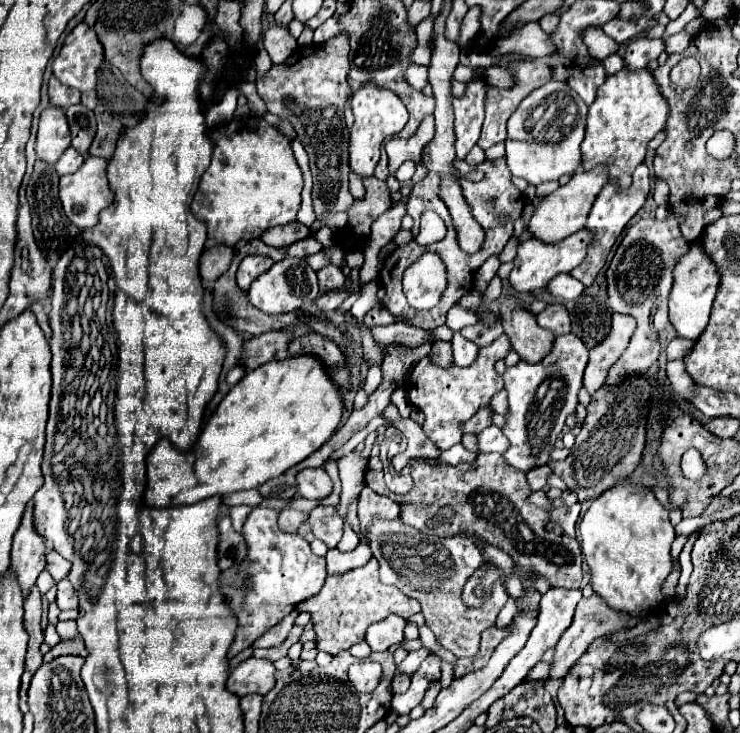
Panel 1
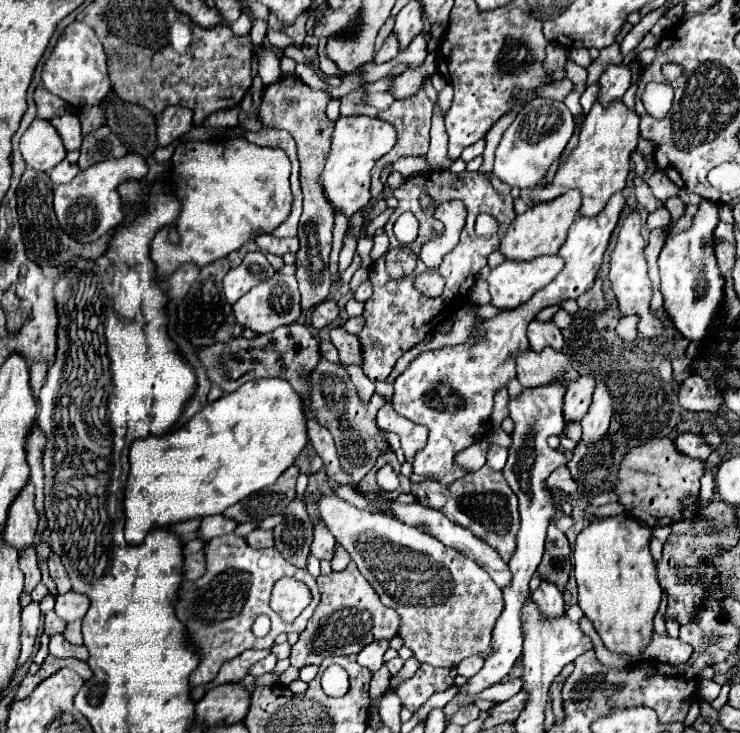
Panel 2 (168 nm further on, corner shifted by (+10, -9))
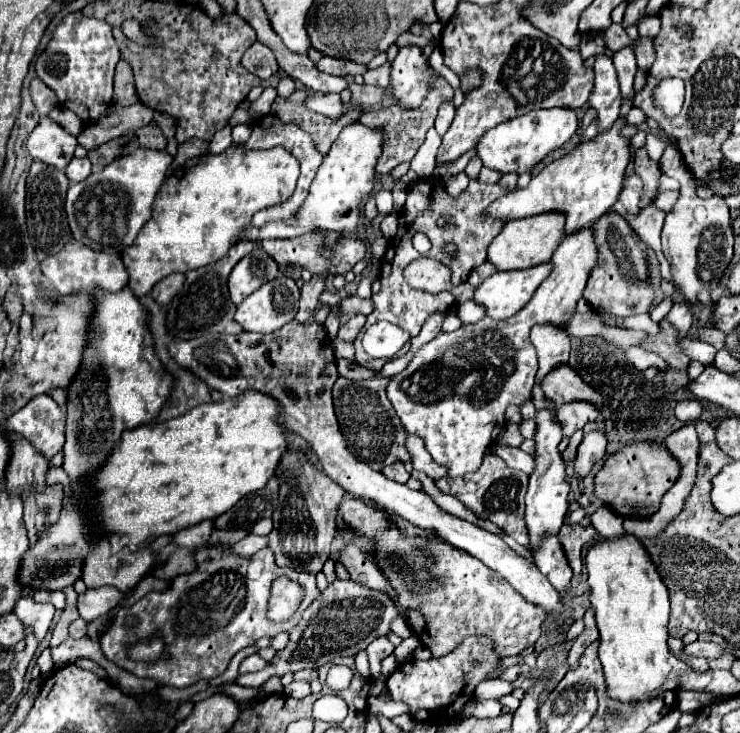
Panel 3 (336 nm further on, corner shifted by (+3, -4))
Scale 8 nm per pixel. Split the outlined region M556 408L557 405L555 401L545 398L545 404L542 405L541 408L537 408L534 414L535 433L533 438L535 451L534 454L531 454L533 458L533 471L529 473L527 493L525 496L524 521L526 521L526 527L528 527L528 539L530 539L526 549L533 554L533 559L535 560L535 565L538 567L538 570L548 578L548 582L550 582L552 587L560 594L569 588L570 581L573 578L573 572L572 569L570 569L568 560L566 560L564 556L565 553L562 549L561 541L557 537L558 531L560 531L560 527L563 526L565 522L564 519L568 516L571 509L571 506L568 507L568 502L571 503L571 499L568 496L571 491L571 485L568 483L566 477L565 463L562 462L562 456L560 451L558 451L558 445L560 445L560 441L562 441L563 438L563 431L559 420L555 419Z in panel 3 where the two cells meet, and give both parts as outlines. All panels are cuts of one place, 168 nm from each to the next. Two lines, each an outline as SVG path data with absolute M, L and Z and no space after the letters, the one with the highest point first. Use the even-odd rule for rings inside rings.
M545 398L545 404L541 408L537 408L534 414L535 422L535 451L531 454L533 458L533 471L529 473L527 493L525 496L525 513L524 521L528 530L528 545L526 549L532 554L535 554L544 539L551 538L551 536L558 536L560 527L565 522L564 519L568 516L571 506L568 507L568 502L571 499L570 493L571 485L568 483L565 463L562 462L562 456L558 451L558 445L563 438L562 427L559 420L555 419L555 410L557 408L556 402L552 399Z
M554 535L544 539L533 554L535 565L548 578L548 582L558 591L567 591L573 578L572 569L565 558L561 541Z

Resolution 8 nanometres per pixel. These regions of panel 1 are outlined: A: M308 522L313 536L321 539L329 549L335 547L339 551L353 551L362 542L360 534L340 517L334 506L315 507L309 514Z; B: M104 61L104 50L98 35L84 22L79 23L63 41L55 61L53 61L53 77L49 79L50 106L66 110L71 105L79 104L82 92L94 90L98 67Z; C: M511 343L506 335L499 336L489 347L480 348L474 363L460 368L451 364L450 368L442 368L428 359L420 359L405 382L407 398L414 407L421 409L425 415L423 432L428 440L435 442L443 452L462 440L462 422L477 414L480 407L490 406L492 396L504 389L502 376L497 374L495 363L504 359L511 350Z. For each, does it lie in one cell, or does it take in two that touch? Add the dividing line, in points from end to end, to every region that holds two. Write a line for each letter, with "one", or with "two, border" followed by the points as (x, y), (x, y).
A: two, border (344, 519), (342, 534), (336, 544), (337, 547)
B: two, border (53, 76), (65, 85), (76, 88), (81, 92)
C: one

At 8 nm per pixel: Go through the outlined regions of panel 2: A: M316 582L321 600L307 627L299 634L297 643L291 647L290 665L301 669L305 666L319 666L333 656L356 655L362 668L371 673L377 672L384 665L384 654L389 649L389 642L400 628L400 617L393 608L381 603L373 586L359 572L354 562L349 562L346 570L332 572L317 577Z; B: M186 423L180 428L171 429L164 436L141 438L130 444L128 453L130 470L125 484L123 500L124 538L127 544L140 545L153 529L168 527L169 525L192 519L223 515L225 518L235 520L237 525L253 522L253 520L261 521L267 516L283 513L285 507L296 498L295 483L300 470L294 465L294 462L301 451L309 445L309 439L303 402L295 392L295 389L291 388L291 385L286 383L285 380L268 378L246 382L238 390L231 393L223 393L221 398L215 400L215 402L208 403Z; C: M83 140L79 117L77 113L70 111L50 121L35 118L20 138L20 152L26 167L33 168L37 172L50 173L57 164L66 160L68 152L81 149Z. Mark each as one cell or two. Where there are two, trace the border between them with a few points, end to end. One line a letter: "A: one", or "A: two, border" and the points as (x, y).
A: two, border (388, 640), (380, 639), (368, 643), (356, 655)
B: two, border (293, 465), (291, 464), (272, 484), (262, 487), (233, 503), (223, 514)
C: two, border (50, 120), (59, 136), (67, 152)

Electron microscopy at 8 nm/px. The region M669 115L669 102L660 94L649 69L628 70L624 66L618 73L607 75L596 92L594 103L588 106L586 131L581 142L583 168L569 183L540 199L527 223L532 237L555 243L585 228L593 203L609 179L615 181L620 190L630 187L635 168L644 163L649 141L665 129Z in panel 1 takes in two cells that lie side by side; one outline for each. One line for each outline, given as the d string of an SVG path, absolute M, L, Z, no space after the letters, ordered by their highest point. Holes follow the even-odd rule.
M624 66L618 73L607 75L596 92L594 103L588 106L586 131L581 142L582 170L590 171L604 164L608 168L608 178L615 181L620 190L627 190L635 168L644 163L649 141L665 129L669 115L669 102L660 94L655 76L649 69L628 70Z
M599 164L590 171L578 170L578 173L571 177L569 183L560 186L553 193L543 196L539 205L535 206L535 211L527 223L527 229L532 237L545 243L555 243L585 228L593 203L608 180L607 166Z

